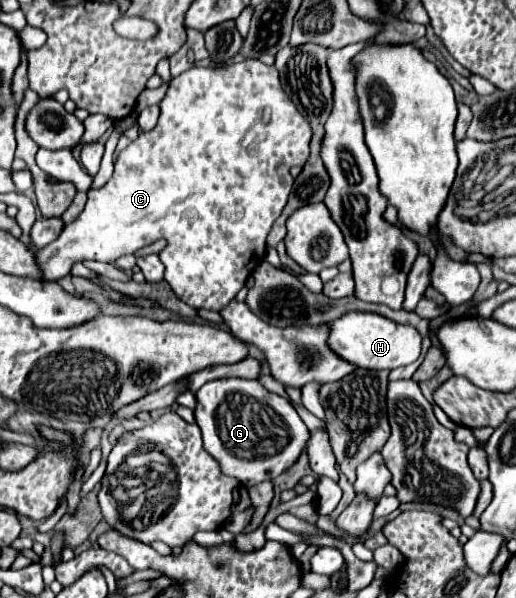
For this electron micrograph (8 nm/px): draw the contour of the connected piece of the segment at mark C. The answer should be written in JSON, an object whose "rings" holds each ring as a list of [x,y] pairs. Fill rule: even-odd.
{"rings":[[[247,59],[241,63],[233,63],[225,69],[215,69],[215,67],[191,67],[189,71],[181,73],[179,77],[173,77],[167,89],[165,99],[161,101],[161,117],[159,123],[153,131],[149,133],[141,133],[139,139],[131,141],[123,151],[119,151],[117,161],[115,161],[115,171],[113,177],[107,181],[105,187],[89,191],[89,199],[87,205],[83,209],[83,213],[71,221],[65,223],[59,237],[45,245],[43,249],[35,251],[37,257],[37,265],[41,269],[41,281],[61,281],[65,275],[71,273],[71,267],[75,263],[83,263],[83,261],[101,261],[101,263],[115,263],[121,255],[127,253],[135,253],[139,247],[145,247],[157,239],[165,239],[167,247],[159,253],[161,263],[165,265],[165,281],[171,285],[171,289],[175,291],[175,295],[185,301],[187,305],[199,309],[211,309],[211,311],[219,311],[221,305],[227,305],[227,301],[235,299],[235,295],[239,293],[239,289],[245,285],[245,281],[249,279],[249,275],[253,273],[253,269],[265,259],[265,239],[267,233],[271,229],[271,225],[275,223],[275,219],[281,215],[291,185],[293,185],[293,177],[289,173],[289,169],[293,165],[305,165],[307,157],[309,157],[309,141],[311,141],[311,129],[307,119],[297,111],[295,103],[285,95],[285,91],[281,89],[279,83],[279,73],[275,67],[269,67],[265,63],[261,63],[259,59]]]}

